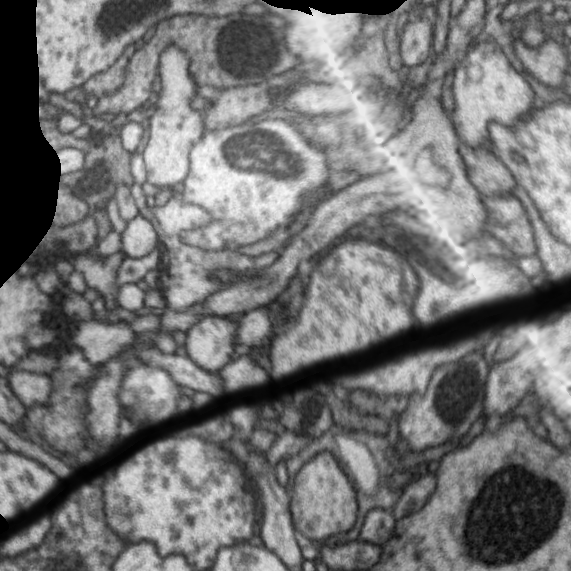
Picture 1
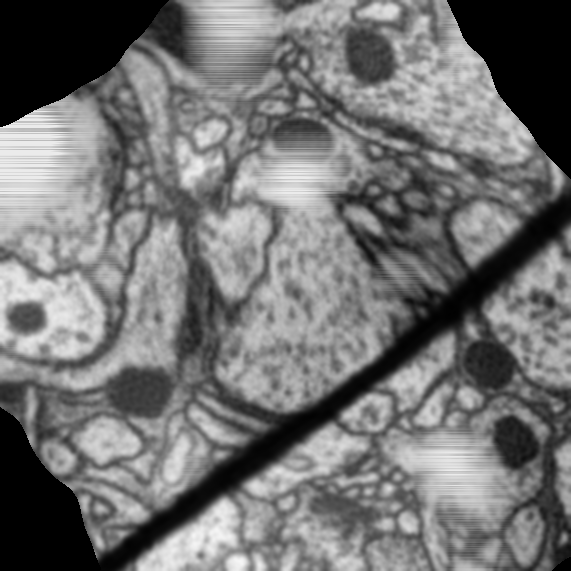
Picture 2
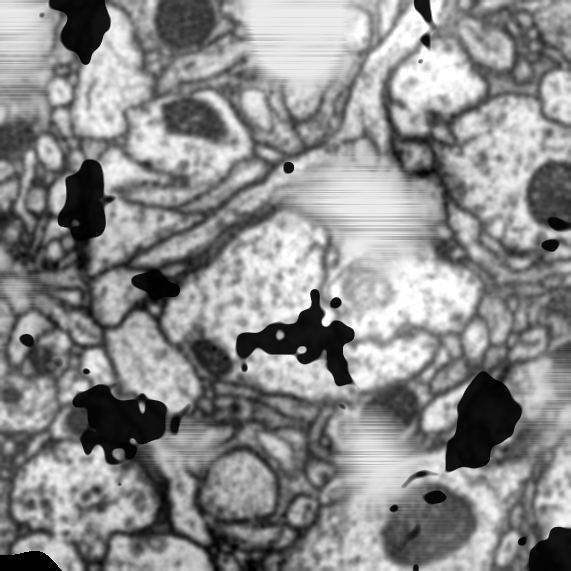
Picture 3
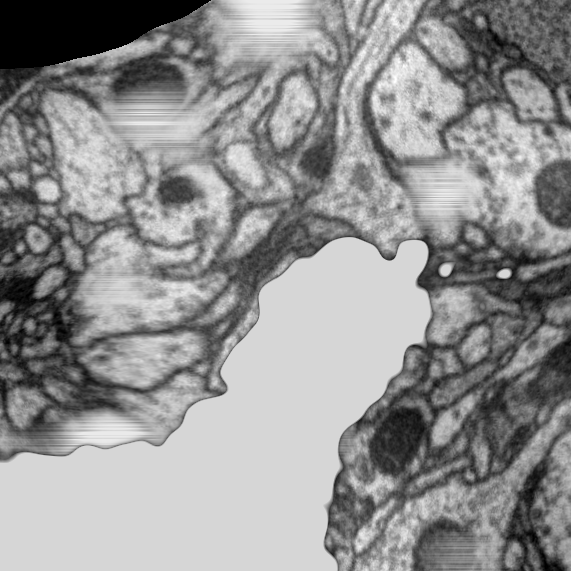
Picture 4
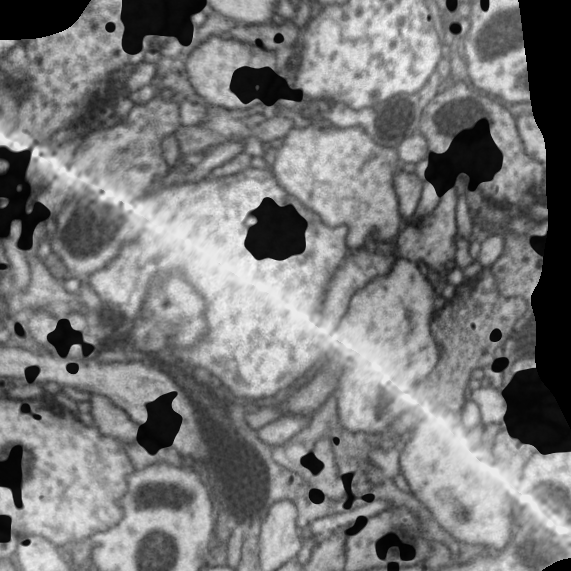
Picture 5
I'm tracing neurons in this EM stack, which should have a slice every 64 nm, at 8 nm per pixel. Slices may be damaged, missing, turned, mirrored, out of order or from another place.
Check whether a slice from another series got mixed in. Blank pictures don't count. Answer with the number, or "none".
none

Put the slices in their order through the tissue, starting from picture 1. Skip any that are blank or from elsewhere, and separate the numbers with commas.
1, 3, 4, 2, 5

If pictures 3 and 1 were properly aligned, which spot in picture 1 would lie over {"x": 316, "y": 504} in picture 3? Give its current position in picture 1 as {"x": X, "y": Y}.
{"x": 393, "y": 517}

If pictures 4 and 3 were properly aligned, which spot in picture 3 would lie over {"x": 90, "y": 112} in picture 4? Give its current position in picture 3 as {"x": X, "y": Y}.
{"x": 130, "y": 26}

